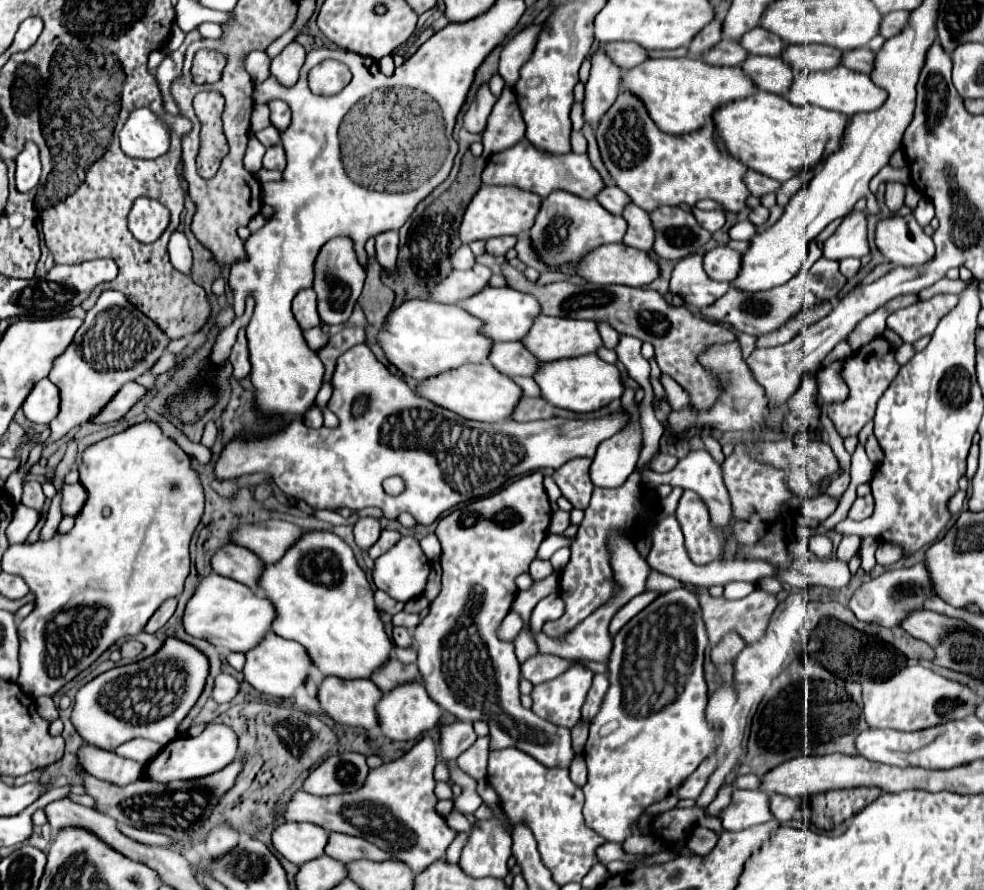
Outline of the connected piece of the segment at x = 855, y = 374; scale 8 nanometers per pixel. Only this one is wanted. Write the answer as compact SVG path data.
M883 337L873 339L871 343L867 343L865 347L861 347L853 357L849 357L845 361L843 377L845 377L847 385L849 385L849 399L845 403L841 403L841 405L845 405L845 407L851 409L851 413L849 413L849 417L851 417L849 435L857 435L861 431L861 427L869 419L873 419L875 405L877 405L879 397L885 393L885 389L889 387L889 383L895 379L897 371L899 371L899 365L897 365L897 361L893 357L893 351L889 349L887 339L883 339Z

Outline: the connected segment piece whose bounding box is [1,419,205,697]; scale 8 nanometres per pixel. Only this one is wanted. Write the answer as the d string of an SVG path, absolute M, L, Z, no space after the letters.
M145 419L143 423L131 425L125 431L105 437L93 445L89 445L81 453L81 463L79 463L79 483L87 491L87 501L83 509L75 515L75 527L65 533L65 535L55 535L49 541L35 541L35 543L21 543L21 545L9 545L9 549L3 555L1 567L7 573L15 573L25 579L29 585L31 593L35 595L35 609L21 621L19 625L19 661L21 661L21 675L17 679L17 685L31 697L41 697L41 695L53 695L57 693L65 683L69 683L73 677L77 677L83 669L87 669L101 653L105 653L111 645L115 645L123 637L133 637L143 631L151 615L161 607L161 603L169 597L177 597L183 591L183 583L189 575L189 543L191 535L197 529L203 507L205 507L205 495L201 487L199 473L191 465L191 457L177 445L175 439L167 437L157 421Z

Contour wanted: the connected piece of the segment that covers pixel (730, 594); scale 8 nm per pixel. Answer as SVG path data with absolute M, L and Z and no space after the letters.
M727 583L723 597L725 599L741 599L741 597L749 595L753 589L755 589L753 583Z

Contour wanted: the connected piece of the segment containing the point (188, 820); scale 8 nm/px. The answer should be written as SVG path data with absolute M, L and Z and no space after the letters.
M235 759L225 769L203 777L195 781L175 781L175 783L147 783L147 781L135 781L129 785L115 785L101 779L91 777L89 773L83 773L83 787L85 793L95 799L95 809L99 813L105 813L113 817L119 823L131 825L135 829L147 829L155 833L163 833L169 837L183 837L187 831L193 831L193 825L201 825L209 819L213 807L221 799L221 795L233 787L237 775L241 771L241 759Z

